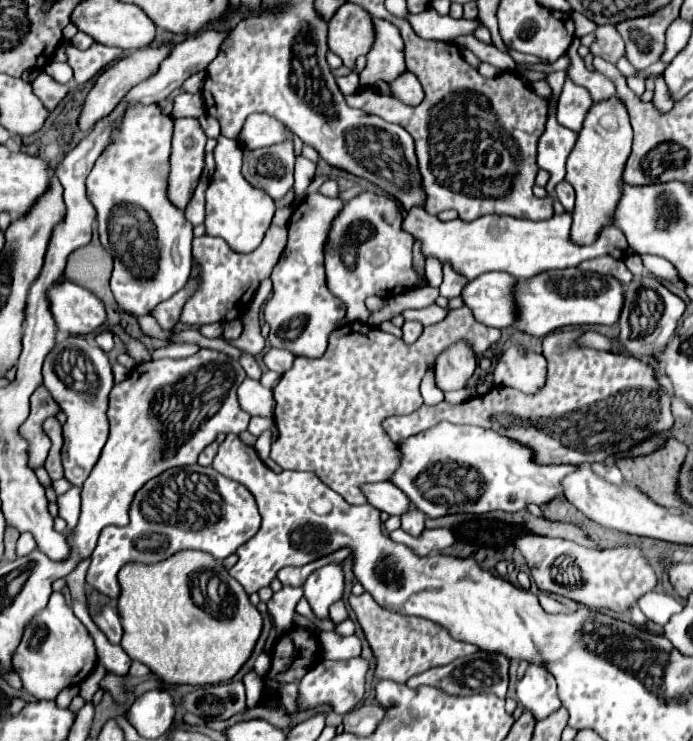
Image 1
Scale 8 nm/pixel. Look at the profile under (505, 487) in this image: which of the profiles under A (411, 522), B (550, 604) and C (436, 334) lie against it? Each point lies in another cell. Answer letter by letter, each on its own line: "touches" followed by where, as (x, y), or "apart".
A: touches (419, 509)
B: apart
C: touches (399, 464)

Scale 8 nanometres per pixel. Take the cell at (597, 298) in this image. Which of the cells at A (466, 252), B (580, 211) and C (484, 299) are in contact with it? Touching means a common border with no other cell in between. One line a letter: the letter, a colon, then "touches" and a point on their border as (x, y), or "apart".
A: touches (548, 271)
B: apart
C: touches (516, 303)

